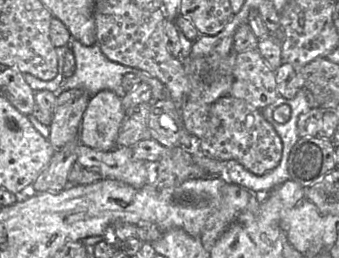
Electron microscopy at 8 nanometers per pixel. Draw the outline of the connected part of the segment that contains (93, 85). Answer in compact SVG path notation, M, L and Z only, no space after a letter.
M71 39L69 45L66 46L69 46L75 55L76 69L74 74L69 78L64 78L60 87L56 90L56 92L53 92L57 95L57 97L61 92L66 90L82 89L85 90L91 97L100 91L109 90L114 92L118 97L122 98L127 94L122 86L123 77L127 73L137 74L143 83L147 83L151 87L153 101L158 101L166 96L165 86L159 79L152 77L138 68L128 67L109 60L97 44L85 46L80 41Z

